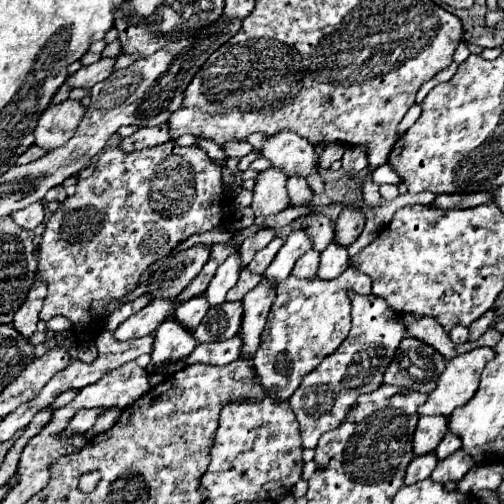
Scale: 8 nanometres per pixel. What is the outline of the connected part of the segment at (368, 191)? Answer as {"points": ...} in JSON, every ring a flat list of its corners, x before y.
{"points":[[364,180,364,182,362,182,362,196,364,196,364,200,366,200,370,206,376,206,376,204,382,200,382,196,380,196,380,192,378,192,378,184,372,182,372,180]]}

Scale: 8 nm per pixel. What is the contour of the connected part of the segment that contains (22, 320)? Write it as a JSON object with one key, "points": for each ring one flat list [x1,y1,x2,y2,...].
{"points":[[36,282,32,286,32,290,28,292,26,302,22,304,22,308,16,312,12,326,24,336,30,338,36,332,36,324,40,318,40,310,42,310,42,302,46,298,46,284,44,282]]}

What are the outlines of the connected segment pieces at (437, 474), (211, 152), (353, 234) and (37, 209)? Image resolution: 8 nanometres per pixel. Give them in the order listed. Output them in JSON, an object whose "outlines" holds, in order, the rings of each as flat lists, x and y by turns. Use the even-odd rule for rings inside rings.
{"outlines":[[[460,448,460,450,456,450,456,454,446,456,444,460,440,460,430,478,432,478,434,482,442,482,442,484,446,484,446,482,450,482,450,480,458,482,458,480,462,480,462,476,464,476,472,466,474,466,472,456,468,456,468,452,464,452,464,450]],[[197,138,197,140,200,148,202,148,213,161,224,166,226,165,227,156,224,154,220,145,210,139]],[[346,206,334,224,334,242,348,248,364,228,364,214,356,208]],[[42,202,30,204,28,208,22,208,22,210,14,212,12,218,14,218,14,222,16,222,18,226,22,226,22,228,26,228,26,230,34,230,34,228,40,226,42,220,44,220,44,206,42,206]]]}

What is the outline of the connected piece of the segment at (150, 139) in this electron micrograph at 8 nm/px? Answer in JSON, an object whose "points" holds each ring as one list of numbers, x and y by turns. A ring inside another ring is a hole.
{"points":[[160,126,160,128,138,128,138,132,134,132,132,136,124,138,120,142,120,148,124,152,136,152,136,150,144,150,144,148,154,148,160,146,164,142,170,140,168,134,168,126]]}

